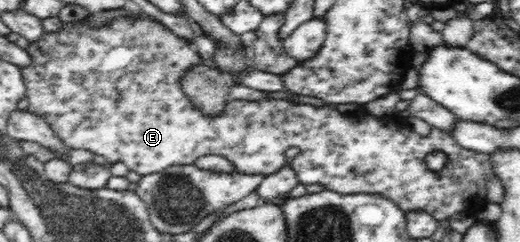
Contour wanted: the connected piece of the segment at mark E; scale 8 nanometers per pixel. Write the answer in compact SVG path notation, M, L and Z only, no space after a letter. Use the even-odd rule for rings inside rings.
M119 16L108 24L97 27L97 29L92 29L87 24L82 24L81 22L65 23L63 27L55 31L55 33L45 33L45 35L41 37L41 41L30 43L26 51L31 55L31 65L26 68L21 68L21 74L23 74L24 84L27 86L25 98L29 101L29 109L27 109L27 112L42 117L51 126L51 129L54 130L56 136L62 139L69 149L87 149L87 151L91 151L94 154L103 155L107 162L122 162L131 172L135 172L142 177L173 168L177 165L192 165L199 157L205 157L205 155L220 155L221 157L225 157L230 163L233 163L236 172L240 172L241 174L261 174L267 176L276 173L279 169L289 167L293 169L293 172L297 175L299 183L305 185L320 183L324 185L327 190L337 193L380 193L383 197L394 201L405 212L421 210L422 212L430 213L438 221L445 221L451 218L453 213L460 213L466 205L483 205L486 202L485 197L487 197L487 179L489 176L495 176L490 154L462 148L450 136L449 132L439 130L433 126L428 136L420 136L412 130L406 122L402 124L390 123L387 117L375 118L375 116L369 114L362 114L360 117L348 116L340 113L339 110L332 107L332 105L313 107L313 105L293 104L281 99L265 99L262 101L229 100L228 104L225 105L224 112L221 113L220 116L207 117L188 100L180 84L180 79L186 75L186 72L194 66L205 64L204 60L196 53L189 40L175 36L171 30L165 28L161 23L153 20L151 17ZM289 147L297 147L297 149L299 149L299 153L293 157L293 161L287 161L287 157L285 157L285 151L287 151ZM433 151L443 151L448 160L446 167L437 173L430 171L425 162L425 157Z

